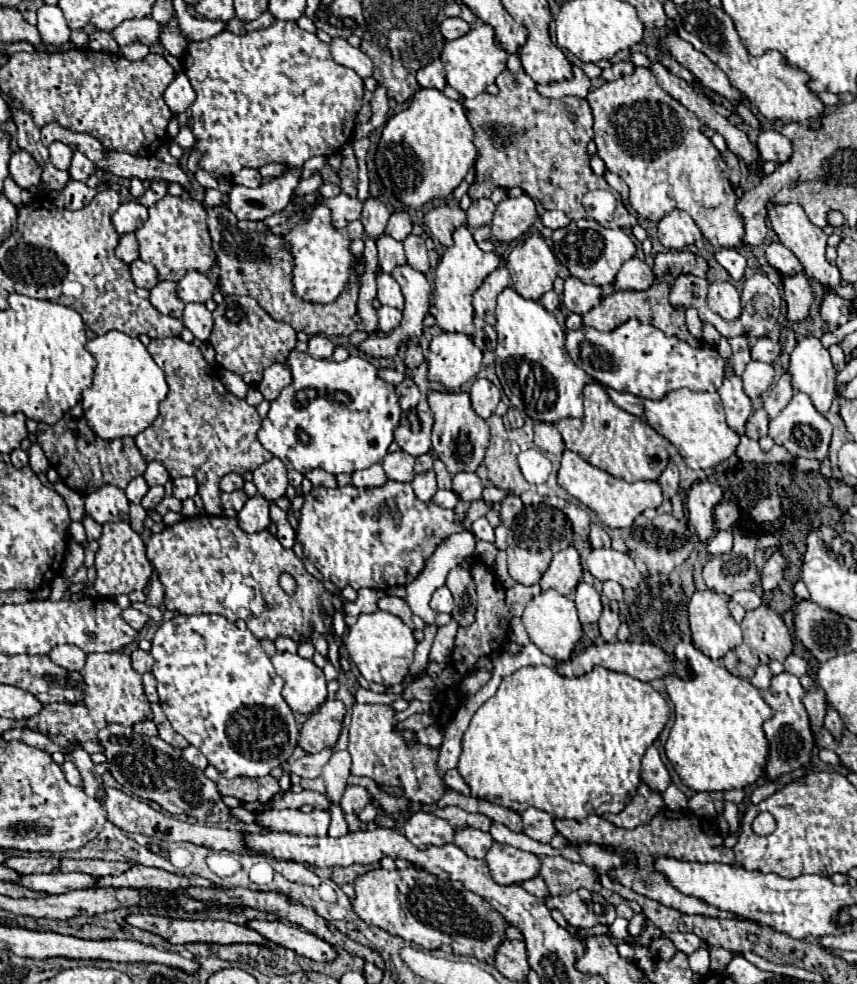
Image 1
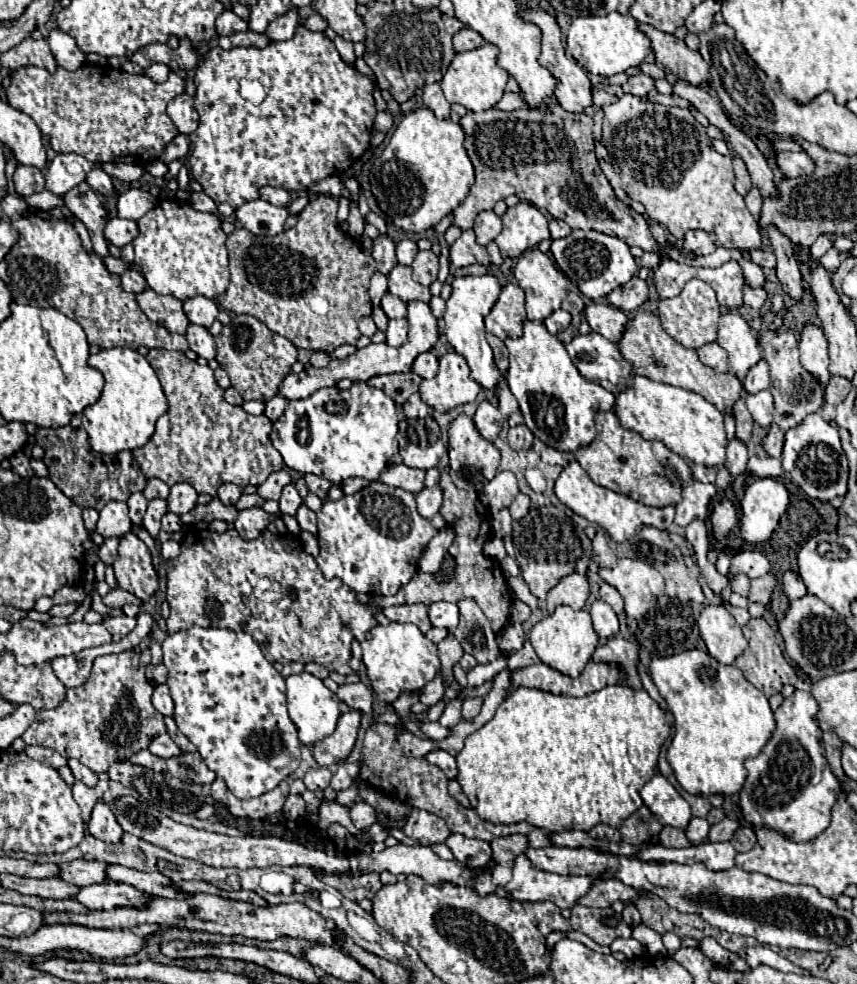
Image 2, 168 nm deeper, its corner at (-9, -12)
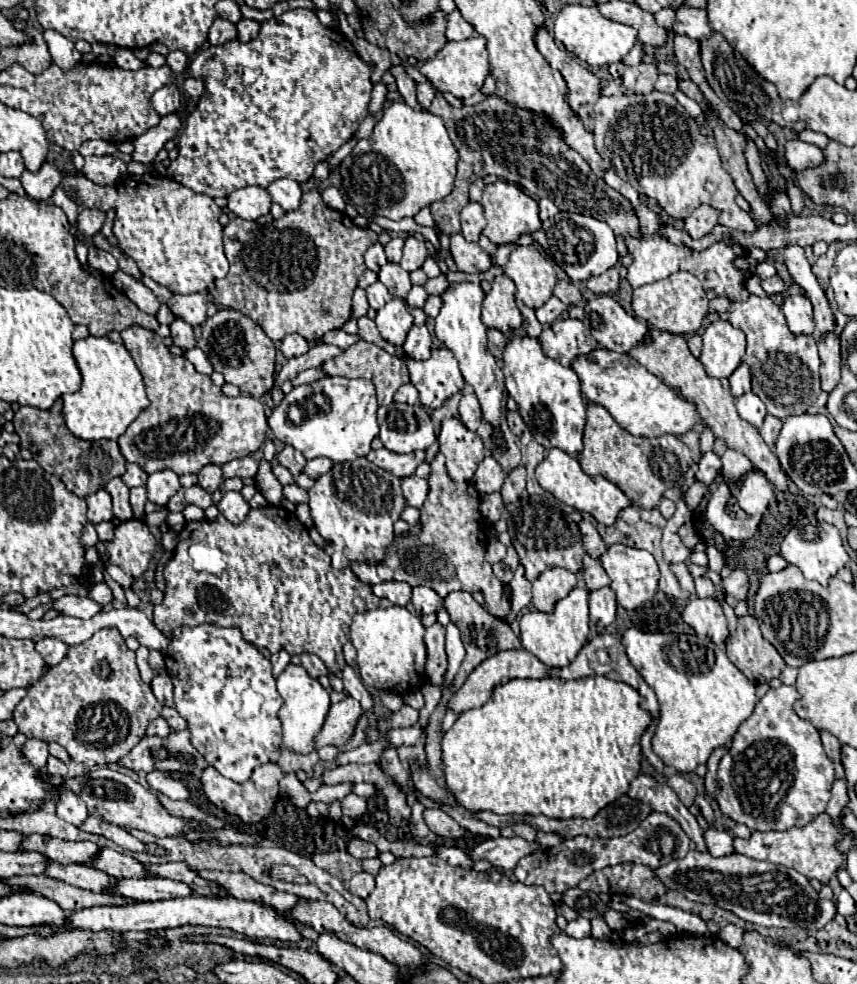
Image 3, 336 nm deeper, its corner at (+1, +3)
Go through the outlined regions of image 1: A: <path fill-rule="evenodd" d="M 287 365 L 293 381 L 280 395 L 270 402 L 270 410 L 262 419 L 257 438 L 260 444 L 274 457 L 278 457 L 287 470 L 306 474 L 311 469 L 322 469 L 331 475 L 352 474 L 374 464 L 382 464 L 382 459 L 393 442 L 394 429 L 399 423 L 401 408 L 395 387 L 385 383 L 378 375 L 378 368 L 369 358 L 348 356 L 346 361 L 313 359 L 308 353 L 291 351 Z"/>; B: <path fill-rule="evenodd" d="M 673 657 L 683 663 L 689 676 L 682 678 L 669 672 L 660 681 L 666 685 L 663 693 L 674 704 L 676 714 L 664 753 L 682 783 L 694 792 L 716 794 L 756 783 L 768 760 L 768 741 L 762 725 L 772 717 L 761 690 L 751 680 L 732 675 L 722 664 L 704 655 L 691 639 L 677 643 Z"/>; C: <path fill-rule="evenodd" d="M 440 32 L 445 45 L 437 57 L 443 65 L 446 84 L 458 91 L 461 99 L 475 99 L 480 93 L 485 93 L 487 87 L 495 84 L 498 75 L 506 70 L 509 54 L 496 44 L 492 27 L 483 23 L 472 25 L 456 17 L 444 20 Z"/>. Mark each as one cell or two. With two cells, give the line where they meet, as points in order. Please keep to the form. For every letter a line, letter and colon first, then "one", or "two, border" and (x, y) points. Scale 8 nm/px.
A: one
B: one
C: two, border (472, 25), (458, 38), (445, 41)

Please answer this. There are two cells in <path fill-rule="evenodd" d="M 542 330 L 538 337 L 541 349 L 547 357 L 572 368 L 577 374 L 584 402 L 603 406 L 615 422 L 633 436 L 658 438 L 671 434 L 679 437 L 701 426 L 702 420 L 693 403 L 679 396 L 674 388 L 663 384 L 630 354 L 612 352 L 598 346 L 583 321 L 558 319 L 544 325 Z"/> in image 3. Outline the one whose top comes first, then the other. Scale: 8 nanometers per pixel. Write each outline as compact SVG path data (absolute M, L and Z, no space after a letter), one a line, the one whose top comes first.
M558 319L544 325L542 330L538 337L541 349L547 357L566 367L571 367L576 356L590 355L591 351L600 348L581 320Z
M596 348L590 355L576 356L570 368L581 382L584 402L603 406L615 422L633 436L658 438L671 434L679 437L701 426L702 420L695 405L679 396L674 388L663 384L628 353Z

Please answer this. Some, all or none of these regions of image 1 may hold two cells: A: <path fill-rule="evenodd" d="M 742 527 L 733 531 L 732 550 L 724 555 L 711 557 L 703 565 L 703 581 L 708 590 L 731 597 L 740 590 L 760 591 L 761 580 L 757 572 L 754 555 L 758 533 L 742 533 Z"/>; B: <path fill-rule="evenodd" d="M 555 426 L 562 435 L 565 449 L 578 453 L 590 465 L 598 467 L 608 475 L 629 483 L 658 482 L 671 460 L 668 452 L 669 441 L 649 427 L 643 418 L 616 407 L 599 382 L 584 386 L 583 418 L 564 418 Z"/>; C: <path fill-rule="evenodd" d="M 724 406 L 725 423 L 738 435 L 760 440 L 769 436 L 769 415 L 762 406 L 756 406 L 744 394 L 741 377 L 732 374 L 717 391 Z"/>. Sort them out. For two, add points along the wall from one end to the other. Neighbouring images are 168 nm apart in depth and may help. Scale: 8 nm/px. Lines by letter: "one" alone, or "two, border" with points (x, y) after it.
A: one
B: one
C: two, border (754, 406), (744, 424), (745, 434)

